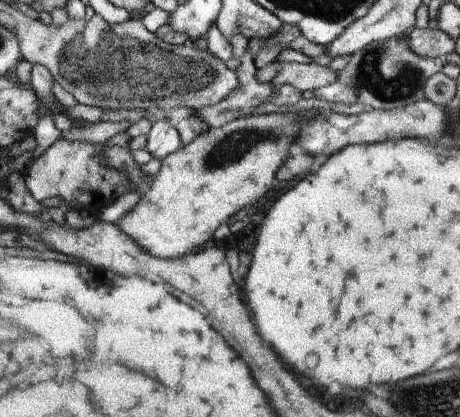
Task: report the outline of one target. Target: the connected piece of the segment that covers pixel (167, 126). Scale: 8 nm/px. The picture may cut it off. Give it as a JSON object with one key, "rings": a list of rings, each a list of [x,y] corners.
{"rings":[[[158,121],[152,129],[152,133],[148,135],[146,151],[152,153],[154,159],[166,159],[166,157],[178,153],[180,147],[184,147],[180,129],[172,121]]]}

